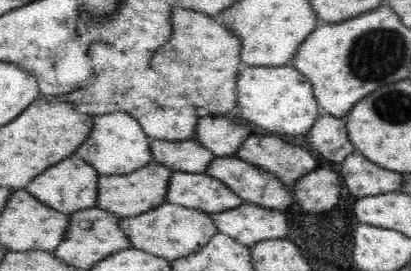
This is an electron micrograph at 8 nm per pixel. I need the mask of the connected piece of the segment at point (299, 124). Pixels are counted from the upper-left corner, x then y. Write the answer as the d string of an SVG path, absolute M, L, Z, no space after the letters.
M290 64L280 67L241 66L236 80L237 106L247 122L276 135L306 134L322 113L313 96L312 82Z

